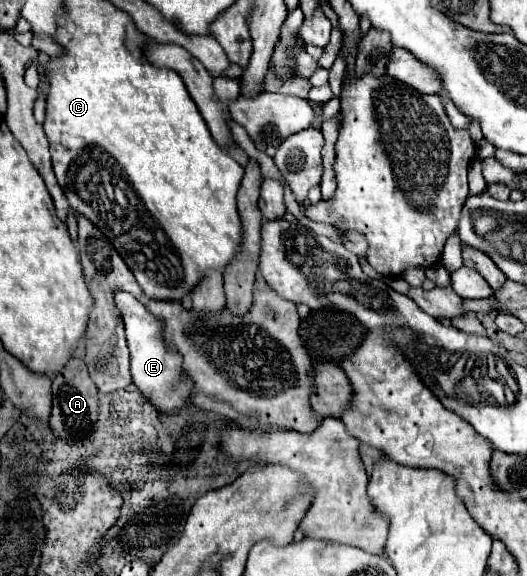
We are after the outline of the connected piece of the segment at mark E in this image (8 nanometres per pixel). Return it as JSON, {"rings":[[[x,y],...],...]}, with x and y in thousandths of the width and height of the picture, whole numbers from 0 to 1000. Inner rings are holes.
{"rings":[[[218,507],[218,528],[233,549],[237,559],[237,583],[241,583],[241,604],[249,611],[249,653],[252,663],[264,670],[275,688],[287,691],[290,705],[302,705],[306,715],[328,719],[347,701],[355,701],[355,684],[362,681],[362,663],[343,646],[343,618],[313,601],[313,590],[306,587],[306,556],[294,556],[283,538],[249,510]]]}

